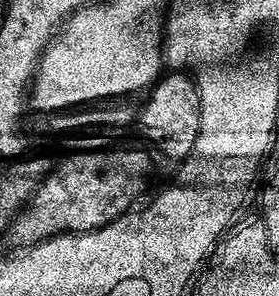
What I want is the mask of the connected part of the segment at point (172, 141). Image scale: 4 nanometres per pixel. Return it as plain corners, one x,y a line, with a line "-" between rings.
166,71
154,82
152,88
145,94
146,102
142,105
142,113
137,114
136,125
142,128
142,133
173,163
181,163
186,160
192,147
196,143
196,135
200,131
200,95
198,84
194,82
193,76
186,71

